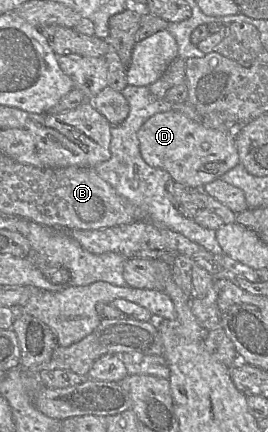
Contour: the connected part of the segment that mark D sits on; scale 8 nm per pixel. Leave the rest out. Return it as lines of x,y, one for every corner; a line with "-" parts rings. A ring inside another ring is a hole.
164,111
149,118
138,130
139,149
151,167
169,173
174,182
202,188
240,163
234,133
212,129
178,111

